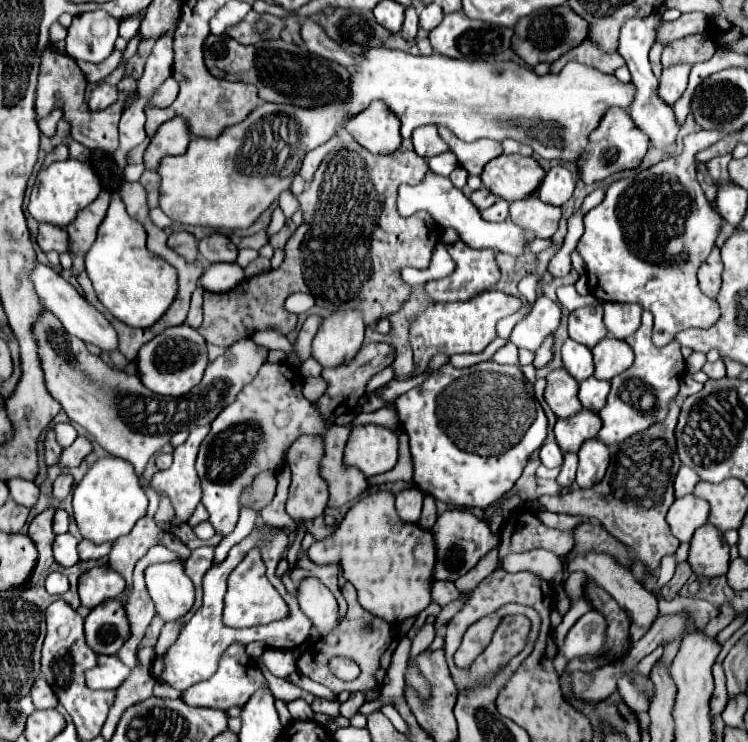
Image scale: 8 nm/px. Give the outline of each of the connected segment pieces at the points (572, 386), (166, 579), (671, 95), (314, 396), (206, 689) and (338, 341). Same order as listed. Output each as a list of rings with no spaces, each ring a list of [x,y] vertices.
[[[558,369],[548,375],[544,399],[556,417],[572,417],[582,411],[582,403],[578,399],[578,381],[566,369]]]
[[[180,561],[150,565],[146,569],[146,585],[164,623],[184,617],[194,605],[194,585]]]
[[[674,65],[662,71],[660,85],[658,85],[658,97],[666,105],[672,107],[682,97],[688,85],[688,73],[690,73],[690,65]]]
[[[321,376],[317,378],[305,378],[302,386],[302,392],[306,399],[310,399],[310,401],[314,403],[314,401],[318,401],[318,399],[322,397],[322,393],[324,393],[324,391],[326,391],[326,381],[324,381]]]
[[[230,645],[226,649],[226,653],[222,655],[220,659],[220,665],[218,665],[218,671],[202,681],[202,683],[196,683],[192,687],[188,687],[186,691],[182,691],[182,701],[192,705],[192,707],[216,707],[216,709],[230,709],[234,705],[244,705],[252,693],[256,689],[260,689],[262,685],[266,685],[266,679],[262,675],[262,671],[258,669],[258,665],[246,655],[246,649],[244,645]]]
[[[334,311],[320,325],[312,355],[322,367],[340,367],[350,363],[364,341],[364,319],[360,311]]]

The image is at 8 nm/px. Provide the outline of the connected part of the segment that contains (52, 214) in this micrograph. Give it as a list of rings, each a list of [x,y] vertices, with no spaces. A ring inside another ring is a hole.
[[[76,159],[56,161],[48,169],[42,169],[38,173],[34,191],[36,193],[30,195],[30,203],[28,203],[30,215],[40,223],[66,227],[76,219],[80,209],[84,209],[86,205],[90,205],[98,197],[100,179],[98,179],[98,173],[92,169],[90,161],[86,161],[86,163],[76,161]]]

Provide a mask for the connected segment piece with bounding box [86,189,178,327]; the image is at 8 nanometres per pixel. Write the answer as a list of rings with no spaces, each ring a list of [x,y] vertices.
[[[118,189],[112,191],[108,213],[98,227],[98,237],[86,253],[86,273],[102,305],[130,327],[154,325],[172,305],[178,291],[176,267],[148,251],[146,231],[142,223],[126,213]]]

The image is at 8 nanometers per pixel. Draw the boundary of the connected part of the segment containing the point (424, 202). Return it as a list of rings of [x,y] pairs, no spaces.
[[[428,171],[424,175],[424,179],[410,187],[410,185],[400,185],[398,187],[398,213],[408,217],[416,211],[426,211],[430,213],[430,217],[440,223],[442,227],[452,227],[458,231],[460,239],[474,247],[474,249],[486,249],[486,247],[492,247],[492,249],[498,249],[502,253],[510,253],[510,255],[520,255],[524,253],[528,241],[534,237],[532,233],[512,225],[512,221],[504,221],[504,223],[486,223],[482,217],[480,217],[480,211],[474,207],[474,203],[460,191],[452,185],[452,181],[448,177],[442,177],[442,175],[436,175],[432,171]]]

